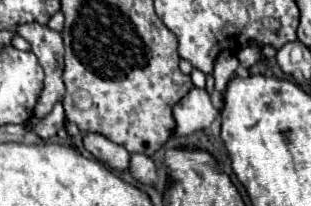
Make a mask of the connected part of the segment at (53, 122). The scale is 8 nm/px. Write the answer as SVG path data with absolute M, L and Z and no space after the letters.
M56 103L50 115L46 115L44 119L30 117L26 123L34 127L34 133L36 133L38 137L50 139L50 137L54 137L54 135L64 127L64 109L62 109L60 103Z

